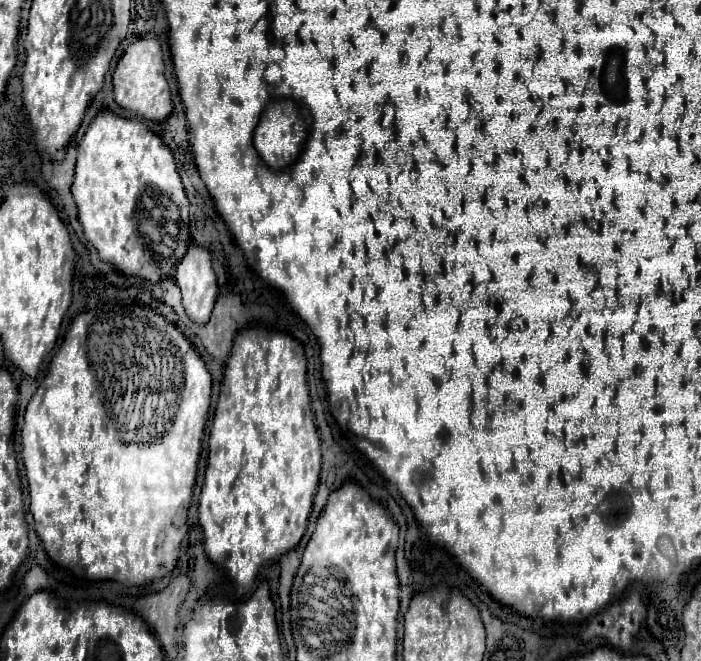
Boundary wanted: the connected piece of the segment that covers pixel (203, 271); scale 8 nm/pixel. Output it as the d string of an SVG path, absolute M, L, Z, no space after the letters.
M198 245L188 247L184 259L176 267L176 283L182 291L184 311L190 321L206 325L218 297L216 275L206 249Z

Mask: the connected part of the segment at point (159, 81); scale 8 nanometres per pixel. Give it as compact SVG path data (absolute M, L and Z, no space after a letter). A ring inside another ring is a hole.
M158 39L134 41L120 57L116 71L112 75L112 81L114 81L114 101L122 109L132 111L138 117L144 117L148 121L164 121L172 113L172 97L164 77L162 47Z

